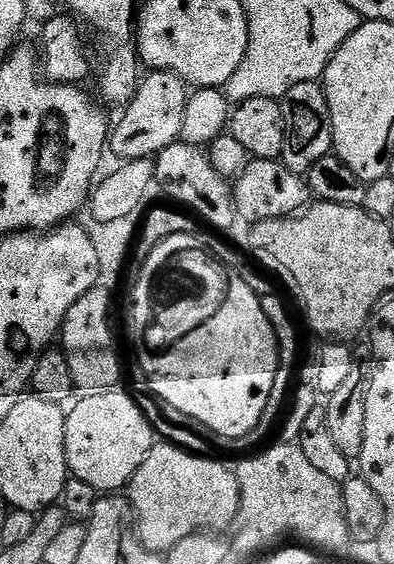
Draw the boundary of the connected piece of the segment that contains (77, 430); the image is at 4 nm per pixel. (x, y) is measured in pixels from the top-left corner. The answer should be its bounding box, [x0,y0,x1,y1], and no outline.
[65,391,157,495]

